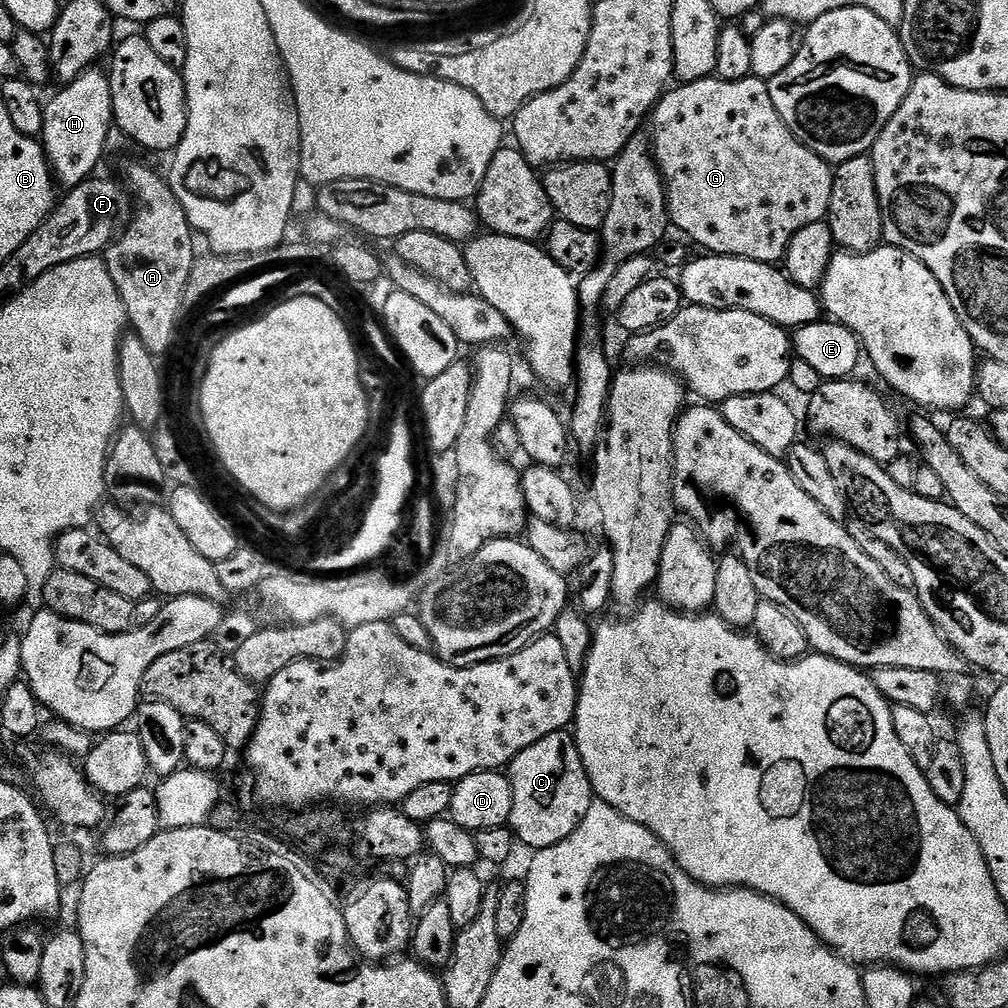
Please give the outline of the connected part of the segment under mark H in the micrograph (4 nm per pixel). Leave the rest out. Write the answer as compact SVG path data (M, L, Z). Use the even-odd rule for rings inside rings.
M93 66L83 72L74 82L63 85L60 93L44 106L44 135L42 143L44 153L48 155L48 165L52 167L52 175L65 189L77 188L82 182L93 179L97 175L96 167L104 156L104 147L108 144L108 135L114 132L114 117L112 114L112 91L108 81L108 72Z

